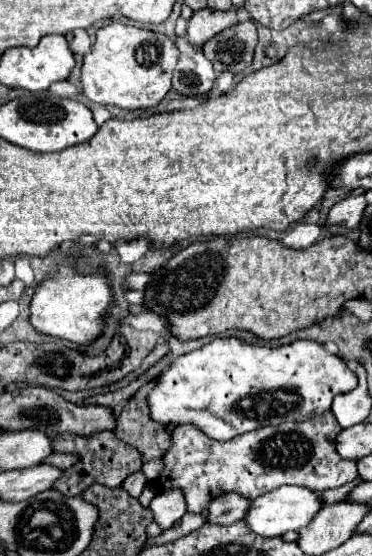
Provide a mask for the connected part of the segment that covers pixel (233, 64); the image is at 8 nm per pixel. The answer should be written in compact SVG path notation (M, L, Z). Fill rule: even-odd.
M251 20L235 24L229 30L223 30L211 38L205 46L205 58L213 64L215 72L233 72L241 74L251 62L257 46L257 28Z

